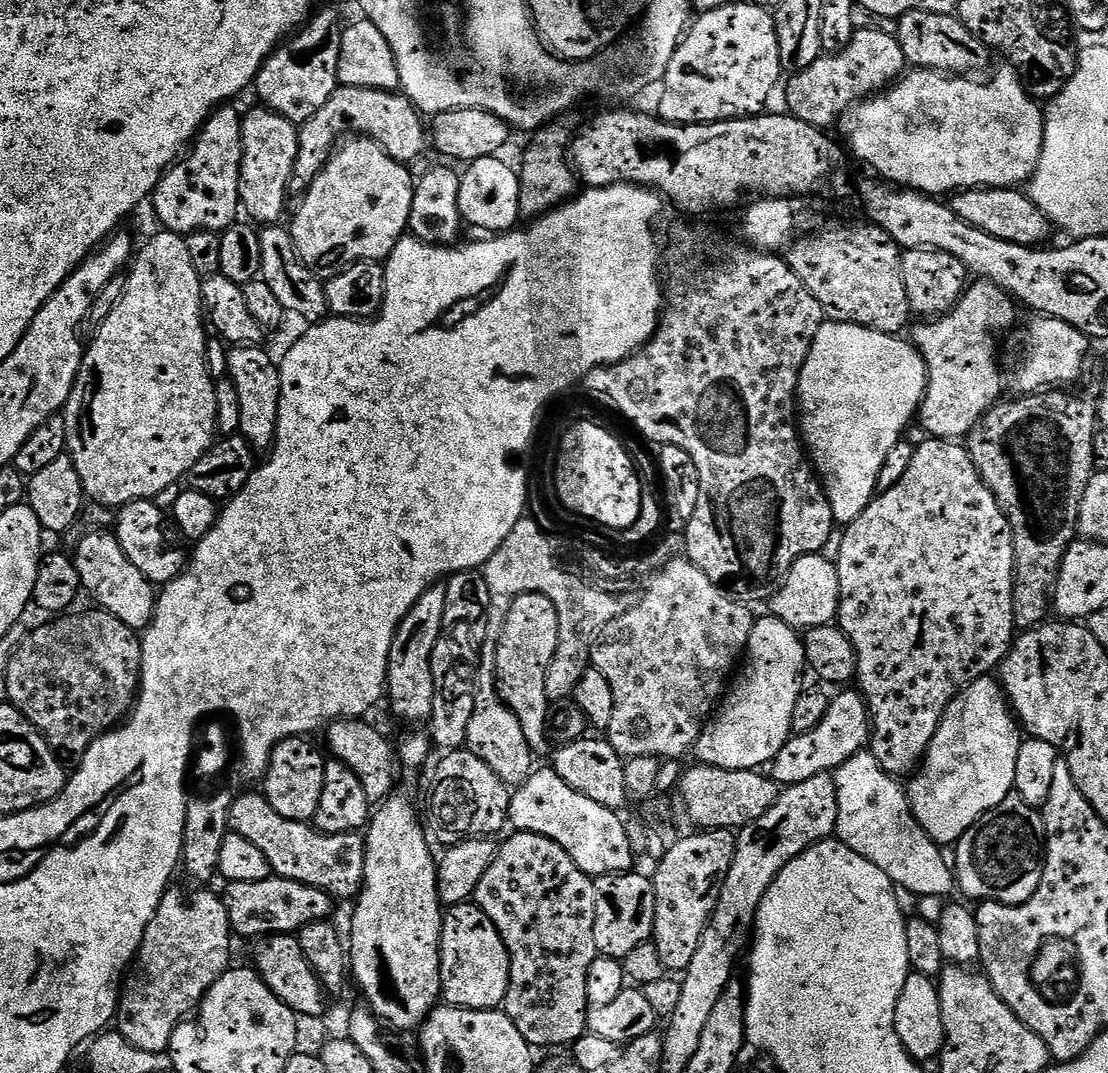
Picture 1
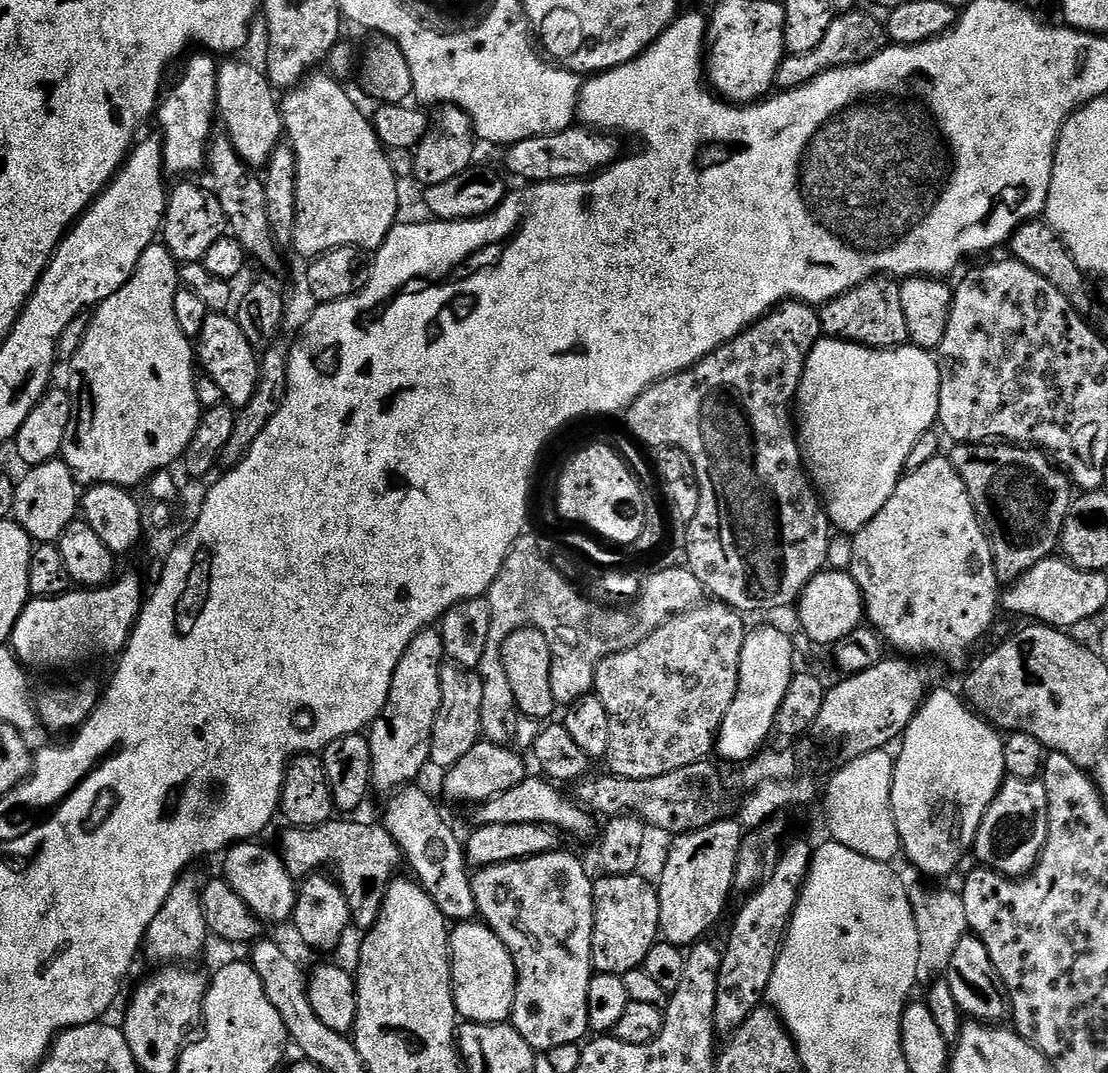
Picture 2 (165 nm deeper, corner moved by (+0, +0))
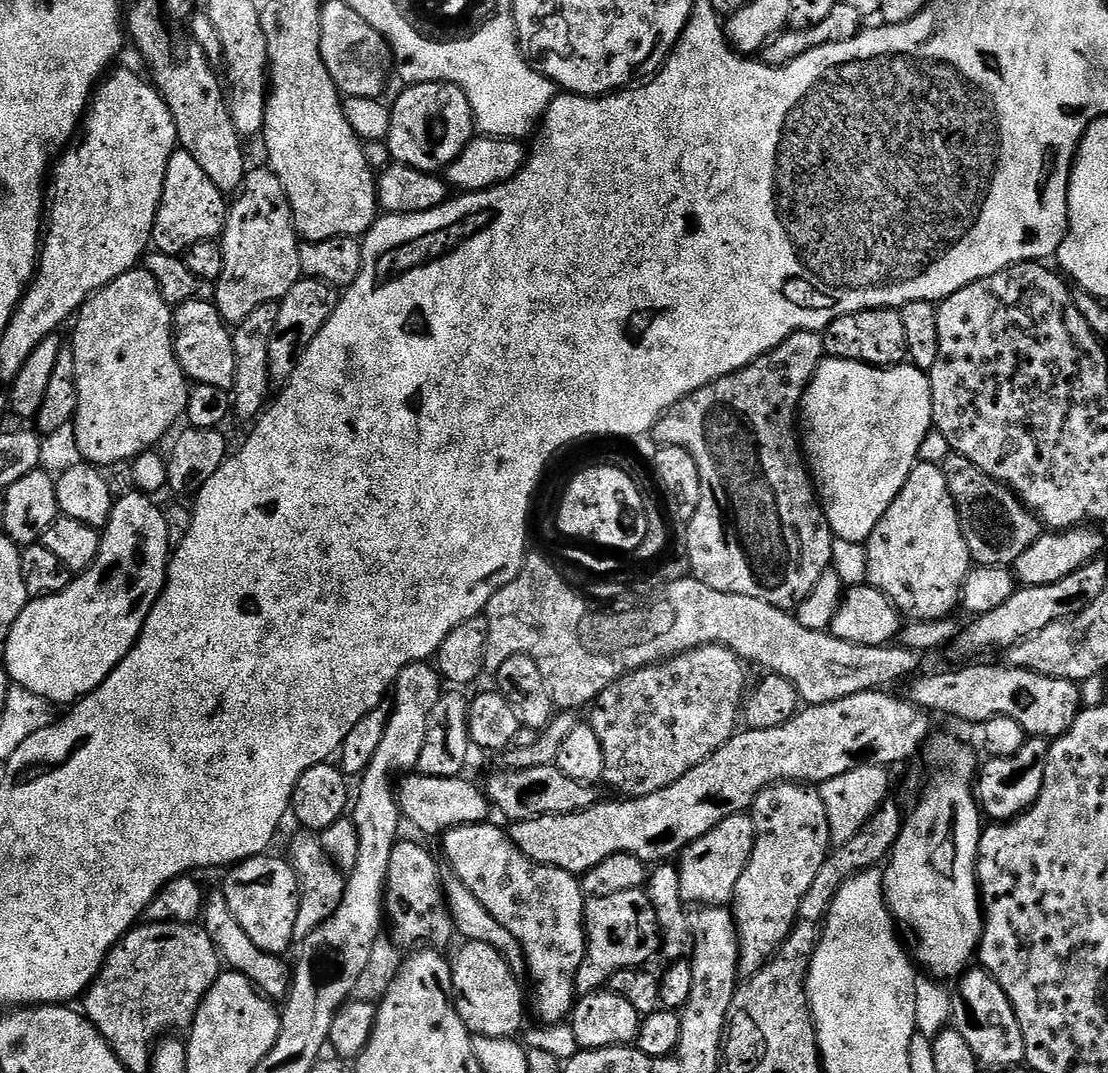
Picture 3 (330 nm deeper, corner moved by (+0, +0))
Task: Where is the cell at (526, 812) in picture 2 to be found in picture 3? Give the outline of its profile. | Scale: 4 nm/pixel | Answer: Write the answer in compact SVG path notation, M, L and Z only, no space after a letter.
M408 774L396 784L396 800L400 803L400 815L408 820L420 832L428 836L439 837L463 824L483 824L489 819L490 801L485 789L470 781L463 775L450 778L434 778Z

